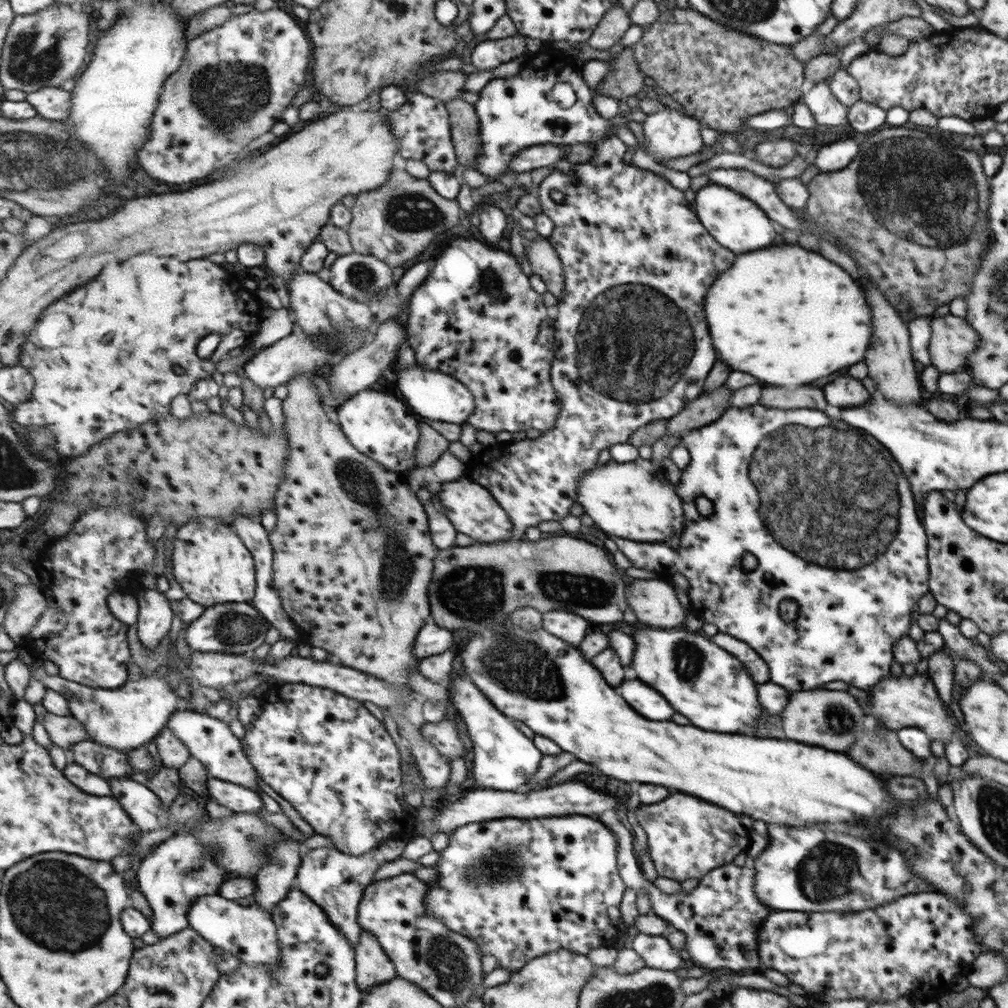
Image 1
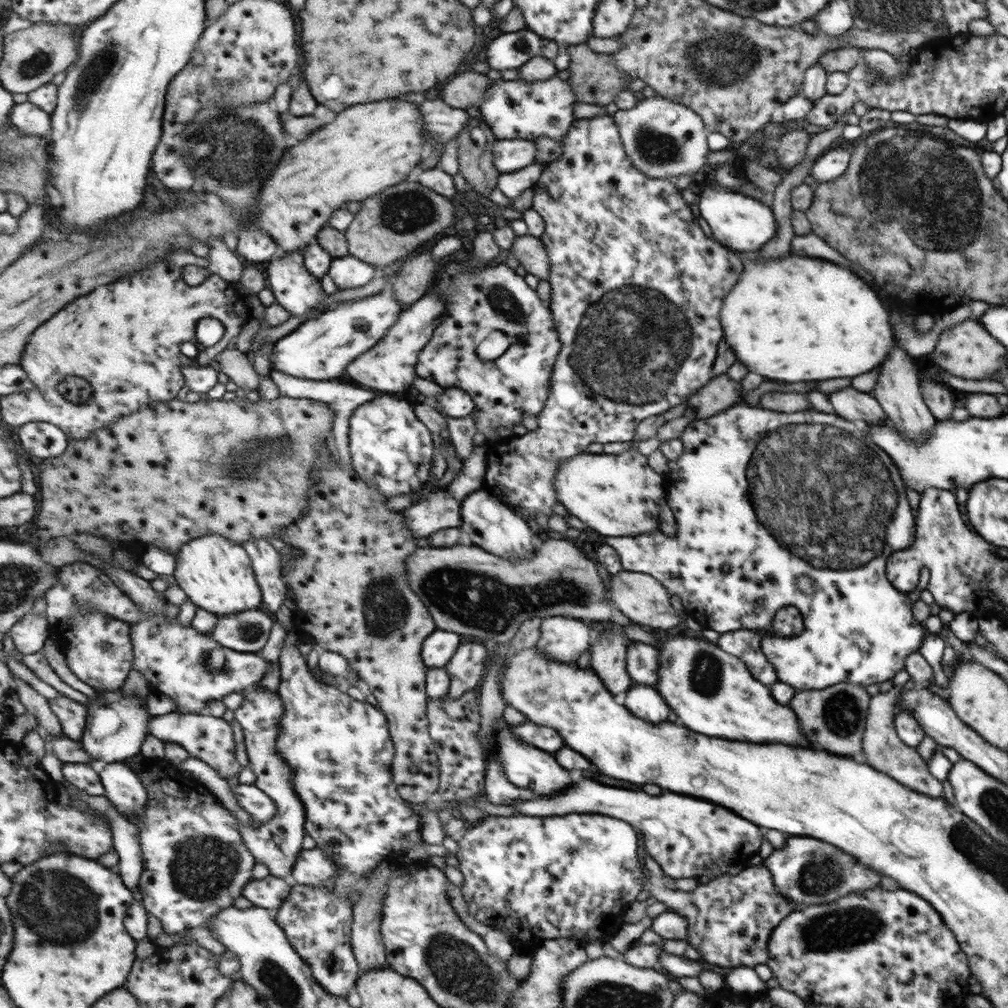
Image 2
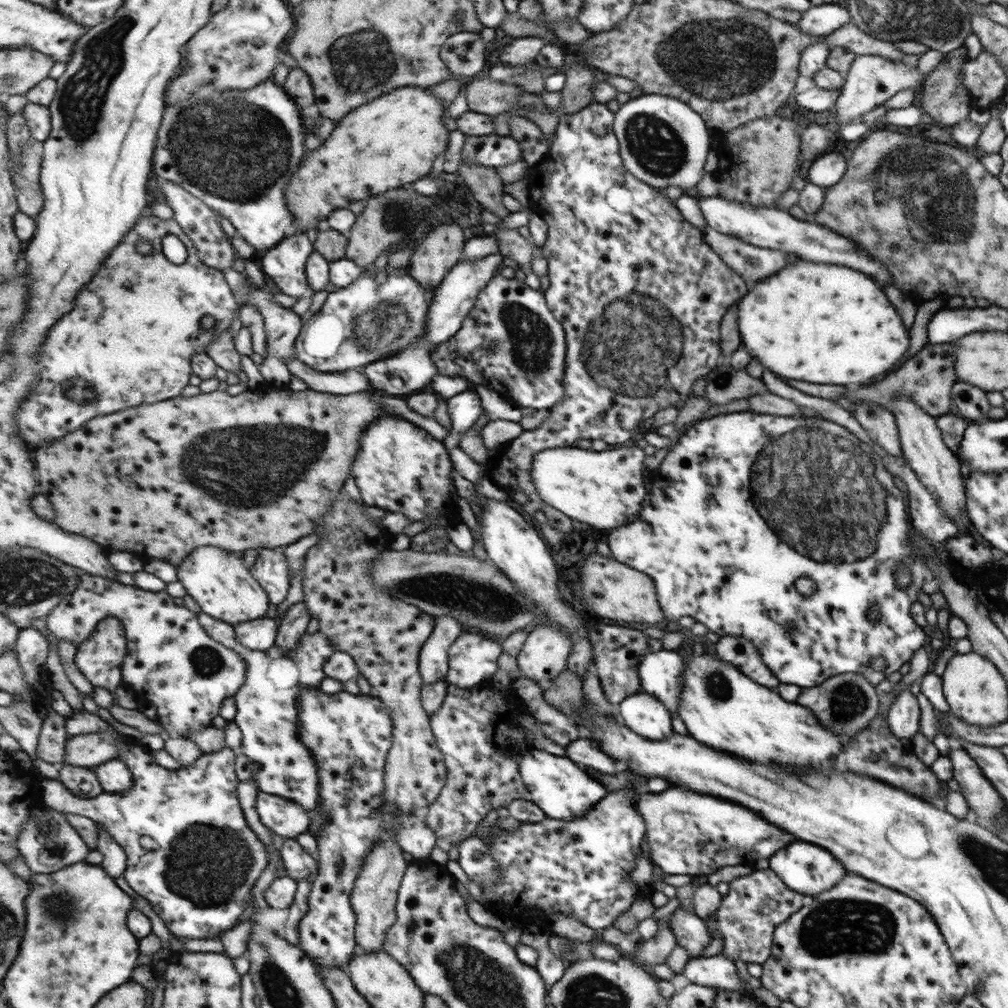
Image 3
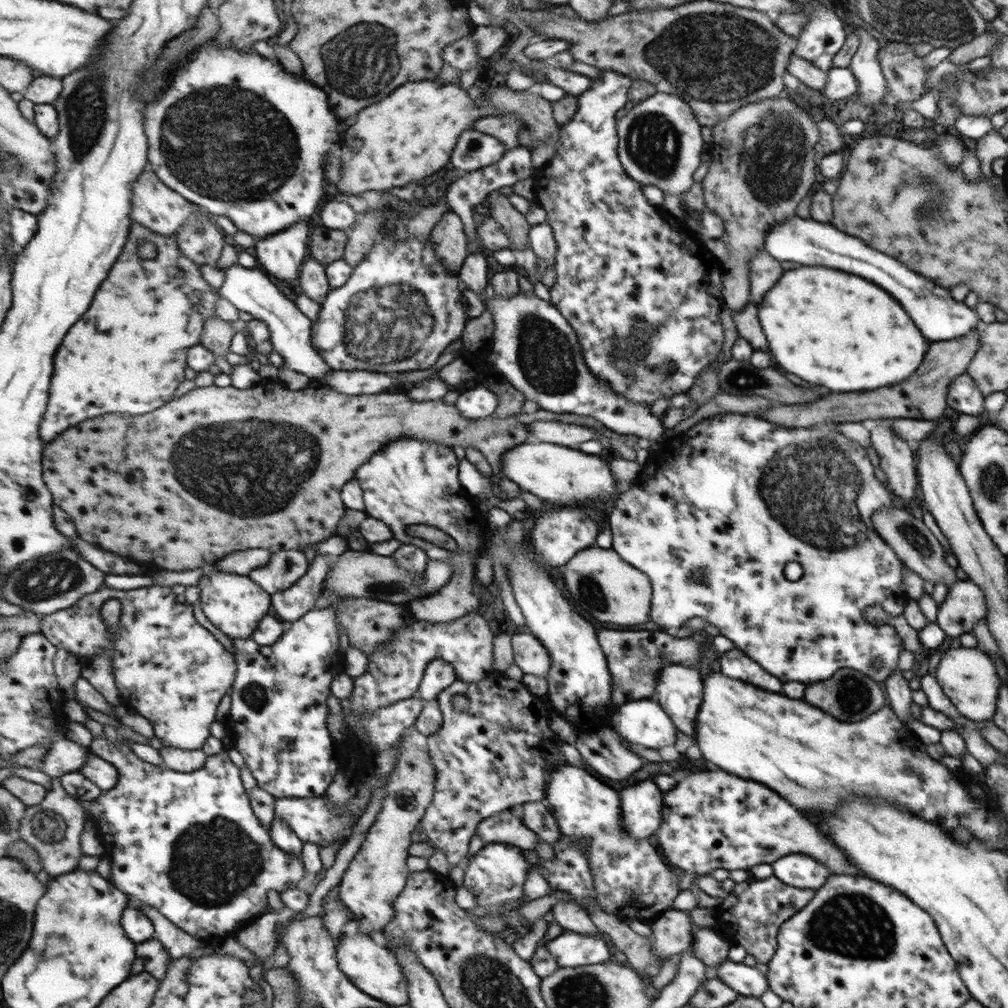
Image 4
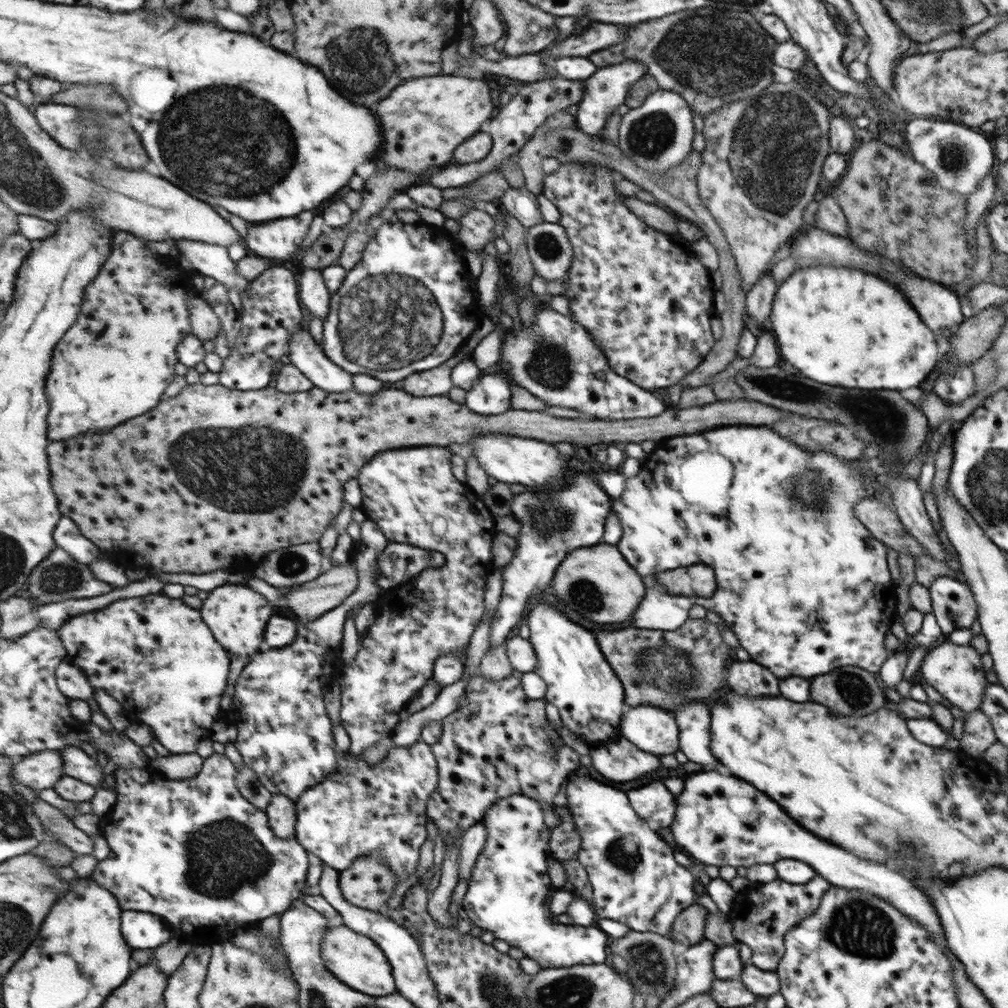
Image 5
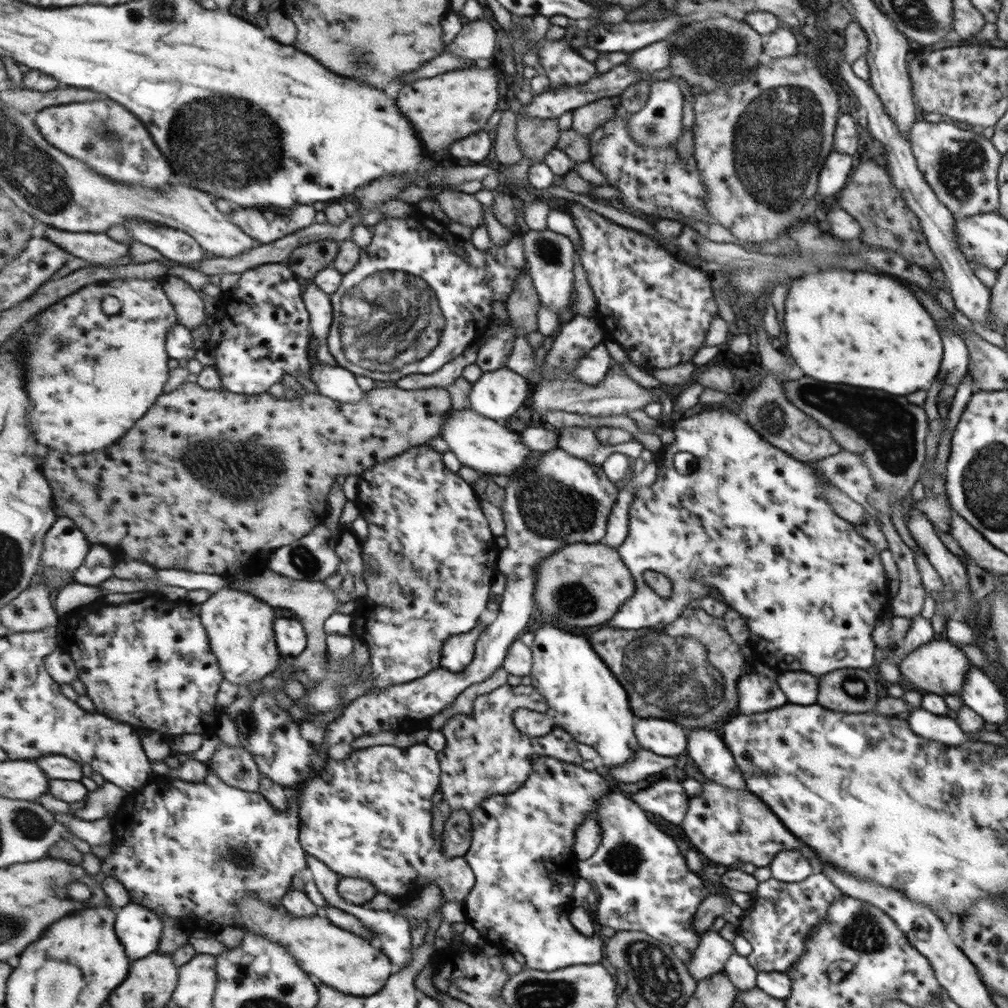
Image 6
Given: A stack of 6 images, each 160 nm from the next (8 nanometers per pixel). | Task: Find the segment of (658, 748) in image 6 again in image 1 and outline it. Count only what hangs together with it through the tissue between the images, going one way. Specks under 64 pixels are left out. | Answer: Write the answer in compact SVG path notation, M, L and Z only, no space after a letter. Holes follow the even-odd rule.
M637 678L624 680L619 692L623 700L635 712L643 712L647 720L669 721L673 716L674 709L662 693Z

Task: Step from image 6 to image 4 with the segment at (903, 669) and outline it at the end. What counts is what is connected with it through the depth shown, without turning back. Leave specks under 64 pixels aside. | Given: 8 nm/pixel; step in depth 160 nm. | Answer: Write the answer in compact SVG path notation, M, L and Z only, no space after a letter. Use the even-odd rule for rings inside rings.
M969 648L965 654L942 653L933 675L943 694L967 720L979 724L993 719L999 699L999 678L995 674L993 662L981 654L981 650L977 652Z

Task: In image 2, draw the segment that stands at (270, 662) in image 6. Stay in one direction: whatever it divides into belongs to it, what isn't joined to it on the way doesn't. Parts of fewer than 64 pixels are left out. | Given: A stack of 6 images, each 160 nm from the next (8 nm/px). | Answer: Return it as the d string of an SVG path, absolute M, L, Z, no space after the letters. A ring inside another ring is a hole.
M208 533L183 546L175 556L175 580L198 607L213 614L237 614L257 610L263 605L263 591L254 571L250 553L243 544L231 542L220 534Z

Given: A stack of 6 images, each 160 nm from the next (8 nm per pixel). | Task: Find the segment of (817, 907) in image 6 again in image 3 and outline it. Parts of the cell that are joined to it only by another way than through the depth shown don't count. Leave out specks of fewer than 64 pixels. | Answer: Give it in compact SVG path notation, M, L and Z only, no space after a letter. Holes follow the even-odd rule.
M770 869L753 870L747 876L741 876L728 883L728 893L721 896L717 911L709 915L709 919L704 921L707 932L710 933L711 939L715 934L719 934L723 939L723 949L721 954L733 960L738 958L741 962L755 962L761 964L769 958L770 950L773 946L774 928L783 922L786 922L791 915L802 908L801 898L804 894L799 894L783 884L781 878L773 873Z

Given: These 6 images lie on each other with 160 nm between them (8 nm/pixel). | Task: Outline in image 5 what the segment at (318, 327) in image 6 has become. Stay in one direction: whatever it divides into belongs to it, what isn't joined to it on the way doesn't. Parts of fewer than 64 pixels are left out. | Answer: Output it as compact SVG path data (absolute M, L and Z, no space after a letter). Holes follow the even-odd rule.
M304 268L298 278L300 284L300 300L306 308L322 321L328 317L332 300L332 292L327 288L326 280L320 270Z

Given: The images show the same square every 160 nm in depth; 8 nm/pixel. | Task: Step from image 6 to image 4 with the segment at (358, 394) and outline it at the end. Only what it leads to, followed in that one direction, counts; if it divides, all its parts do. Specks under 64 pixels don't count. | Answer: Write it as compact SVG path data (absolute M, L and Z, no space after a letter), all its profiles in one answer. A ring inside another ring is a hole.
M236 264L222 270L224 282L221 295L238 310L248 312L253 318L265 321L269 325L274 350L283 359L281 368L291 368L295 372L309 376L310 379L319 379L322 382L331 373L332 368L323 360L323 356L313 344L313 322L297 308L295 301L284 296L261 267L250 269Z

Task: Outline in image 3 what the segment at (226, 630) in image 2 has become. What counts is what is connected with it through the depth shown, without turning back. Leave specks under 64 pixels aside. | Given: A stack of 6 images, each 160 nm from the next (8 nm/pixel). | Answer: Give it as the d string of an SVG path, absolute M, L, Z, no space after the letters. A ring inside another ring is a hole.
M263 617L238 624L234 629L243 646L268 651L277 643L279 627L275 619Z

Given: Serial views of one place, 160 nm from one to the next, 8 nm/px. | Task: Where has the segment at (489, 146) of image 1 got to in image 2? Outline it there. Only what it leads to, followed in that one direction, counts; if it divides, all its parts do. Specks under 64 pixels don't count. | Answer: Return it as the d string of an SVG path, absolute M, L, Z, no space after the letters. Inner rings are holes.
M555 75L545 81L530 83L518 78L497 79L489 87L479 111L496 139L534 141L541 136L548 136L561 141L569 134L572 124L575 123L571 116L571 104L575 99L577 97L569 81L560 80Z

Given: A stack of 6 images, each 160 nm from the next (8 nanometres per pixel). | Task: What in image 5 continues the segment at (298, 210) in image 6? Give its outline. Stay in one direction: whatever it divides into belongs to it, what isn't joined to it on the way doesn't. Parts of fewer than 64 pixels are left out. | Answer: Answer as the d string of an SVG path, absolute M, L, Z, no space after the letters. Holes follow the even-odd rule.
M311 210L266 223L248 224L245 237L248 248L256 255L277 261L291 258L307 238L315 214Z

